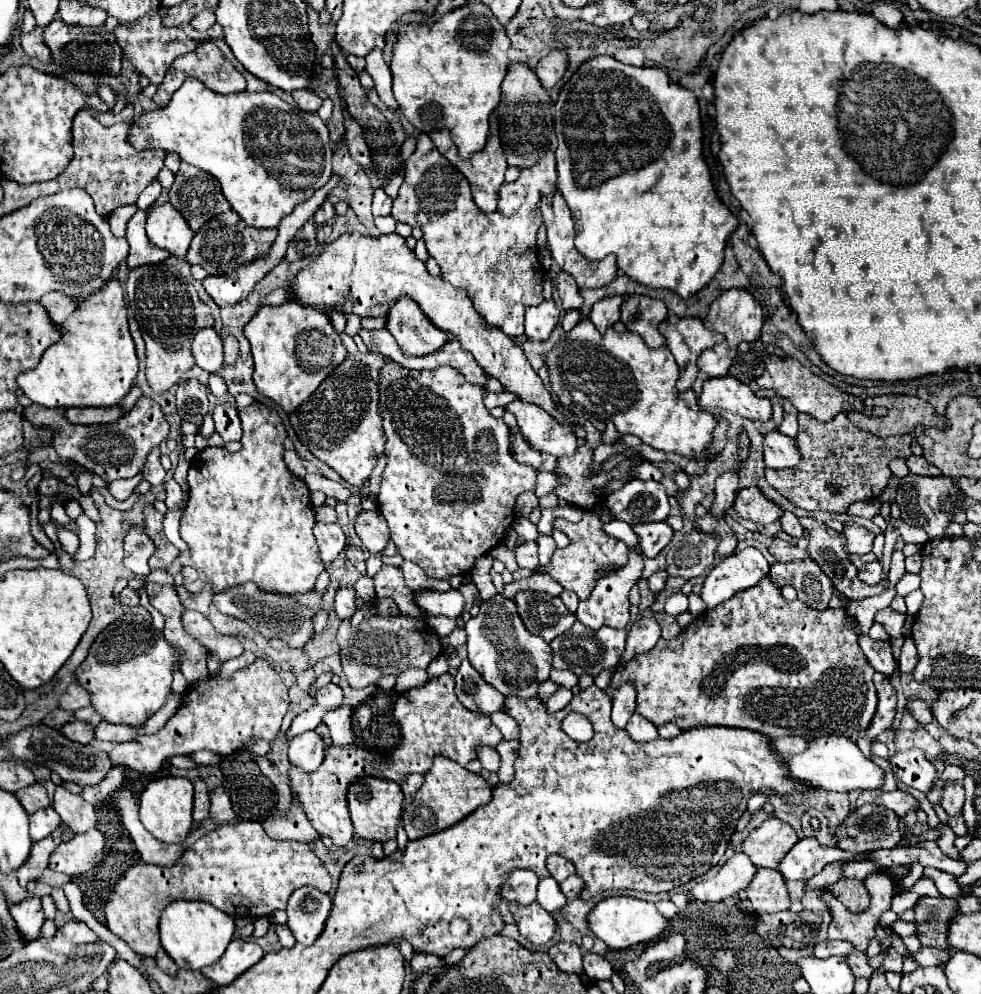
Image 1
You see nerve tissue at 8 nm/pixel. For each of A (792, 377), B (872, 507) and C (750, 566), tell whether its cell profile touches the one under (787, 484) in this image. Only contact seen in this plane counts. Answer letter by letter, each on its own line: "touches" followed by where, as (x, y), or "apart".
A: touches (819, 419)
B: touches (860, 500)
C: apart

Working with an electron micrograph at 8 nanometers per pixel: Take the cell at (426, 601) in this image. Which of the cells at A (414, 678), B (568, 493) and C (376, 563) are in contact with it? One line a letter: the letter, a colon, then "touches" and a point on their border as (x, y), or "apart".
A: apart
B: apart
C: apart

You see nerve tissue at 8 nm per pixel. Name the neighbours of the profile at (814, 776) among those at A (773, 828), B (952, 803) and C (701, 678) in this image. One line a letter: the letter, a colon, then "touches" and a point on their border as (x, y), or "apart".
A: apart
B: apart
C: touches (834, 734)

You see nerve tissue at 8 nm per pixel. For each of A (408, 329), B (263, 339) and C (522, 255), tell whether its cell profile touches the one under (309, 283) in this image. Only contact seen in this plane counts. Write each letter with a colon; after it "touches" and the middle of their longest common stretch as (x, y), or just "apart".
A: touches (422, 311)
B: touches (312, 306)
C: touches (475, 307)

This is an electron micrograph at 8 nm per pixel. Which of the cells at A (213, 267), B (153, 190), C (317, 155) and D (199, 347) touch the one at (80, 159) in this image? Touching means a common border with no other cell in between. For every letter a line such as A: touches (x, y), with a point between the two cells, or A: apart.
A: apart
B: touches (143, 189)
C: touches (138, 148)
D: apart

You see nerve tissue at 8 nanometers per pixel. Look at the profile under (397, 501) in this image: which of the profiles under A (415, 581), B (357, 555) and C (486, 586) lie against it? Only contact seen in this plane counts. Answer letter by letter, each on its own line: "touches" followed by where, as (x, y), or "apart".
A: touches (424, 570)
B: apart
C: touches (475, 561)

